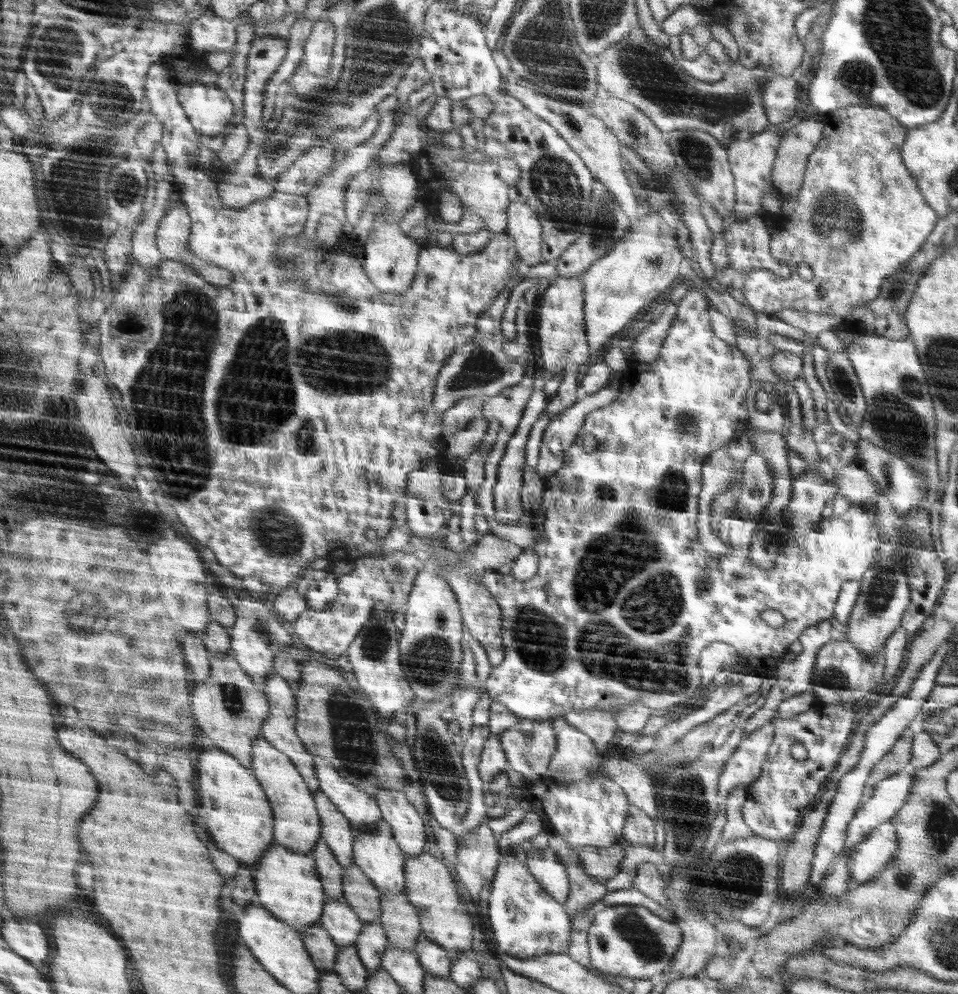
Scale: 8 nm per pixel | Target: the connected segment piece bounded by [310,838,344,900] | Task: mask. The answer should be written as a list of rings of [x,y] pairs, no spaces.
[[[320,838],[310,854],[315,856],[315,864],[318,868],[318,877],[322,880],[327,897],[344,900],[342,884],[343,868],[338,864],[333,852]]]

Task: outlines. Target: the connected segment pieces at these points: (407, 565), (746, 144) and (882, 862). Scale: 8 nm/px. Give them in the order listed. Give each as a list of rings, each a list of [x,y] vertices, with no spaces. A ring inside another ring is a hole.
[[[400,549],[392,554],[382,557],[364,556],[352,562],[352,568],[339,579],[338,597],[324,610],[304,610],[299,614],[294,624],[296,635],[306,646],[316,652],[324,652],[326,658],[338,658],[344,654],[350,646],[350,642],[362,632],[377,602],[387,604],[390,610],[403,610],[409,600],[411,589],[415,584],[415,578],[420,572],[426,571],[427,565],[418,559],[412,549]]]
[[[769,124],[762,132],[756,133],[754,137],[745,141],[738,141],[729,146],[731,155],[731,170],[736,177],[736,190],[738,201],[735,208],[734,218],[752,218],[760,213],[766,212],[762,206],[762,198],[765,190],[768,190],[773,184],[772,172],[776,158],[778,158],[778,150],[782,135],[778,131],[776,125]]]
[[[892,821],[883,822],[875,828],[876,830],[866,835],[866,840],[850,854],[851,889],[876,878],[878,872],[884,870],[884,866],[888,866],[896,856],[898,835]]]

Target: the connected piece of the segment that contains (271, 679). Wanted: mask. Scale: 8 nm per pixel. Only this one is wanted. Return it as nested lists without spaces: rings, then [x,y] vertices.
[[[272,671],[267,676],[267,680],[263,686],[268,702],[270,702],[270,714],[262,726],[261,736],[279,751],[283,751],[284,754],[288,755],[288,758],[290,758],[299,769],[303,781],[307,783],[307,786],[313,794],[314,791],[319,789],[319,779],[315,774],[314,756],[303,745],[303,741],[299,738],[298,732],[295,730],[295,726],[298,724],[295,719],[295,712],[298,710],[295,692],[290,690],[290,686],[288,686],[286,680],[275,671]]]

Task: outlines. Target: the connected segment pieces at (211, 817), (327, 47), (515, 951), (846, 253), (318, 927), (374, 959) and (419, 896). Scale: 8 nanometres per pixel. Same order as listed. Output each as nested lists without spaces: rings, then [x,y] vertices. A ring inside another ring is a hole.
[[[214,744],[210,749],[202,748],[198,754],[200,814],[220,848],[234,856],[242,866],[253,870],[264,852],[275,843],[274,811],[266,791],[252,770],[222,747]]]
[[[326,18],[313,23],[311,33],[303,48],[303,58],[308,66],[308,72],[316,76],[322,76],[328,72],[330,56],[333,52],[334,31],[334,25]]]
[[[514,852],[504,855],[496,870],[490,891],[489,921],[498,946],[521,959],[566,951],[571,944],[572,915],[564,902],[556,902],[538,884],[526,862],[519,862]]]
[[[850,105],[847,107],[844,107],[843,109],[838,109],[835,111],[831,111],[829,114],[827,114],[824,118],[824,125],[823,125],[823,135],[821,136],[821,139],[819,140],[819,143],[816,145],[816,148],[813,150],[812,155],[810,155],[810,159],[808,159],[808,163],[805,168],[805,175],[803,178],[803,183],[801,186],[800,190],[797,190],[795,194],[780,194],[781,201],[783,202],[781,204],[781,212],[780,215],[783,217],[785,216],[784,222],[780,222],[780,229],[781,231],[778,234],[775,234],[774,236],[770,236],[771,241],[770,241],[770,248],[771,248],[771,256],[772,258],[776,258],[776,260],[779,260],[780,262],[784,262],[785,264],[788,265],[788,268],[791,270],[791,274],[789,278],[783,278],[777,275],[774,275],[774,273],[768,269],[752,269],[751,271],[748,272],[741,272],[741,271],[736,271],[734,268],[716,268],[716,274],[715,274],[715,282],[716,286],[719,287],[720,289],[725,289],[728,288],[727,286],[731,286],[731,291],[733,290],[739,290],[745,298],[745,304],[747,304],[752,310],[755,310],[755,312],[763,312],[764,314],[770,314],[773,315],[775,312],[780,311],[781,309],[798,309],[801,311],[808,311],[808,312],[815,312],[818,314],[833,314],[834,316],[842,316],[846,318],[851,312],[852,309],[855,309],[860,303],[867,303],[868,301],[873,301],[874,297],[877,297],[877,294],[879,293],[880,290],[880,285],[882,284],[882,281],[885,279],[885,276],[890,276],[893,275],[898,269],[901,268],[901,266],[904,263],[907,263],[918,250],[920,250],[920,247],[927,242],[928,236],[932,233],[932,228],[935,228],[936,222],[939,222],[938,218],[936,218],[936,214],[934,214],[934,210],[932,210],[932,206],[928,204],[927,199],[925,198],[924,194],[922,194],[919,190],[919,186],[917,185],[917,180],[916,177],[912,176],[911,172],[907,169],[906,163],[903,161],[903,155],[900,153],[900,150],[902,150],[904,141],[907,138],[907,133],[908,133],[908,128],[905,127],[899,119],[896,117],[892,116],[887,110],[884,110],[883,108],[880,107],[873,107],[873,106],[860,106],[860,105]],[[798,264],[808,264],[810,267],[810,270],[812,270],[812,280],[803,280],[800,275],[798,275]],[[823,287],[826,289],[826,294],[824,297],[820,297],[818,295],[818,288]]]
[[[319,923],[304,927],[301,933],[316,968],[320,972],[334,971],[339,947],[323,925]]]
[[[378,920],[362,925],[355,947],[368,972],[382,968],[382,953],[390,946],[385,930]]]
[[[428,851],[407,858],[406,896],[419,913],[422,936],[444,947],[450,956],[464,951],[468,952],[472,944],[472,930],[474,930],[472,920],[466,914],[466,906],[460,900],[458,886],[452,880],[448,868]]]

